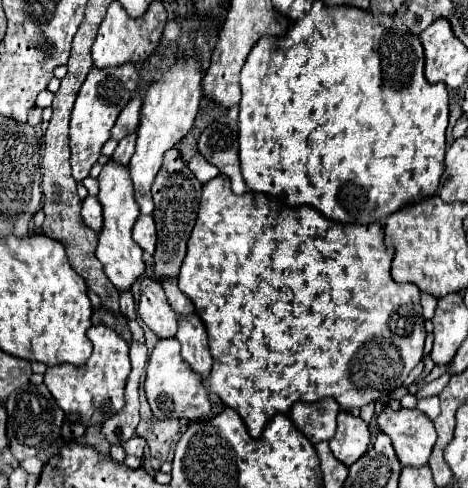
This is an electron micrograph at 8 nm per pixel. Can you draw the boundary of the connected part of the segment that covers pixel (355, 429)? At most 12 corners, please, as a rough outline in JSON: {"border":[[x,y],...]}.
{"border":[[347,411],[329,441],[333,455],[351,465],[367,451],[369,423]]}

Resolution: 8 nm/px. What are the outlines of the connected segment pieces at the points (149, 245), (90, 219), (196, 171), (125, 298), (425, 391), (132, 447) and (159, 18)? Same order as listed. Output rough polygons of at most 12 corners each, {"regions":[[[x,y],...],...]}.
{"regions":[[[139,215],[133,239],[149,255],[155,253],[157,235],[151,215]],[[97,197],[83,201],[81,217],[93,231],[101,231],[103,211]],[[201,153],[189,161],[201,183],[219,175],[211,163],[207,163]],[[121,291],[121,311],[137,319],[133,293]],[[443,373],[417,391],[417,399],[439,395],[451,377]],[[131,437],[123,443],[127,455],[141,457],[145,439]],[[119,1],[107,9],[93,43],[103,67],[145,61],[167,11],[161,1],[131,19]]]}

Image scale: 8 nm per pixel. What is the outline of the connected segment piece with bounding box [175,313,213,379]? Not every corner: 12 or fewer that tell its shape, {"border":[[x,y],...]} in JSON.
{"border":[[199,315],[179,319],[181,357],[207,379],[213,359]]}

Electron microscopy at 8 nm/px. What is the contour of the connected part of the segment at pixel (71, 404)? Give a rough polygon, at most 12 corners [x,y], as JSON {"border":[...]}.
{"border":[[87,331],[83,367],[55,365],[45,385],[65,417],[91,427],[125,407],[129,345]]}

